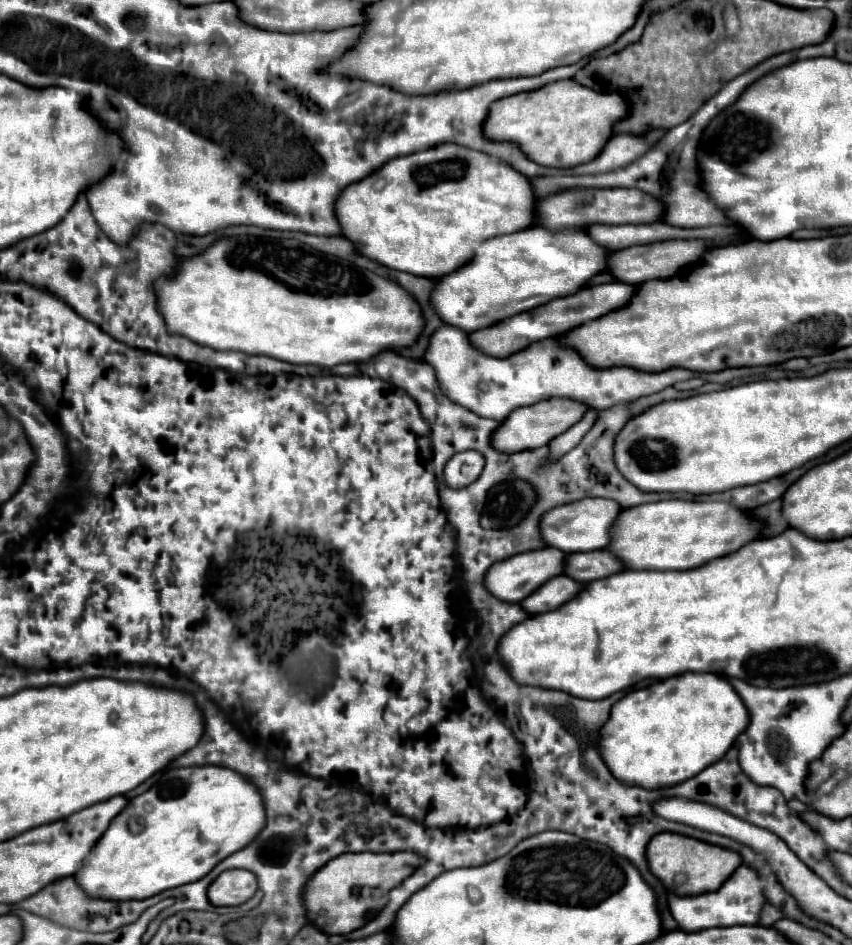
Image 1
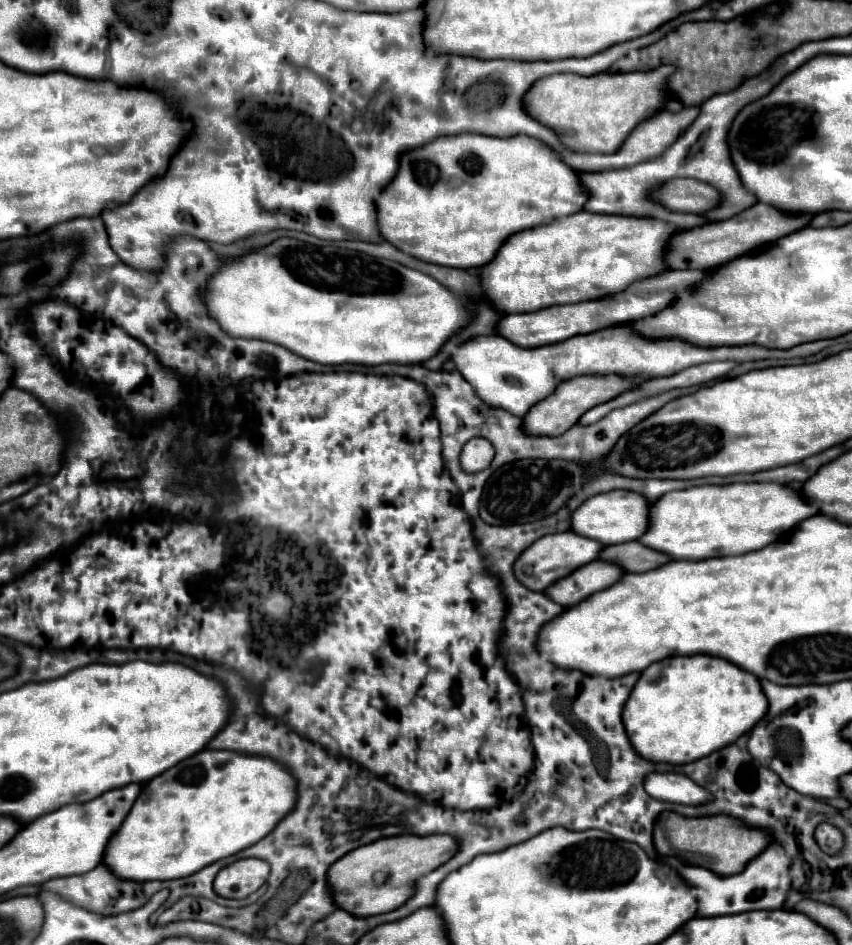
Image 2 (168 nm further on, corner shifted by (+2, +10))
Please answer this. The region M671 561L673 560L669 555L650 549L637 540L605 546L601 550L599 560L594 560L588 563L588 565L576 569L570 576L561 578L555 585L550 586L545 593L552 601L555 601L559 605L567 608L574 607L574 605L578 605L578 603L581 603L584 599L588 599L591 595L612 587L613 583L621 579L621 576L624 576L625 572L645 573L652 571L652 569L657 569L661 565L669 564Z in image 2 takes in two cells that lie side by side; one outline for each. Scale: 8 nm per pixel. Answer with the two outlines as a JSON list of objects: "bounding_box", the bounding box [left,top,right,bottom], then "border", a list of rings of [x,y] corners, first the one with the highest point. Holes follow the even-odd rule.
[{"bounding_box":[599,540,673,573],"border":[[[637,540],[605,546],[599,560],[621,565],[627,573],[645,573],[673,561],[669,555],[650,549]]]},{"bounding_box":[545,560,625,608],"border":[[[594,560],[576,569],[570,576],[561,578],[545,593],[552,601],[570,608],[599,591],[609,589],[624,574],[625,569],[621,565]]]}]

